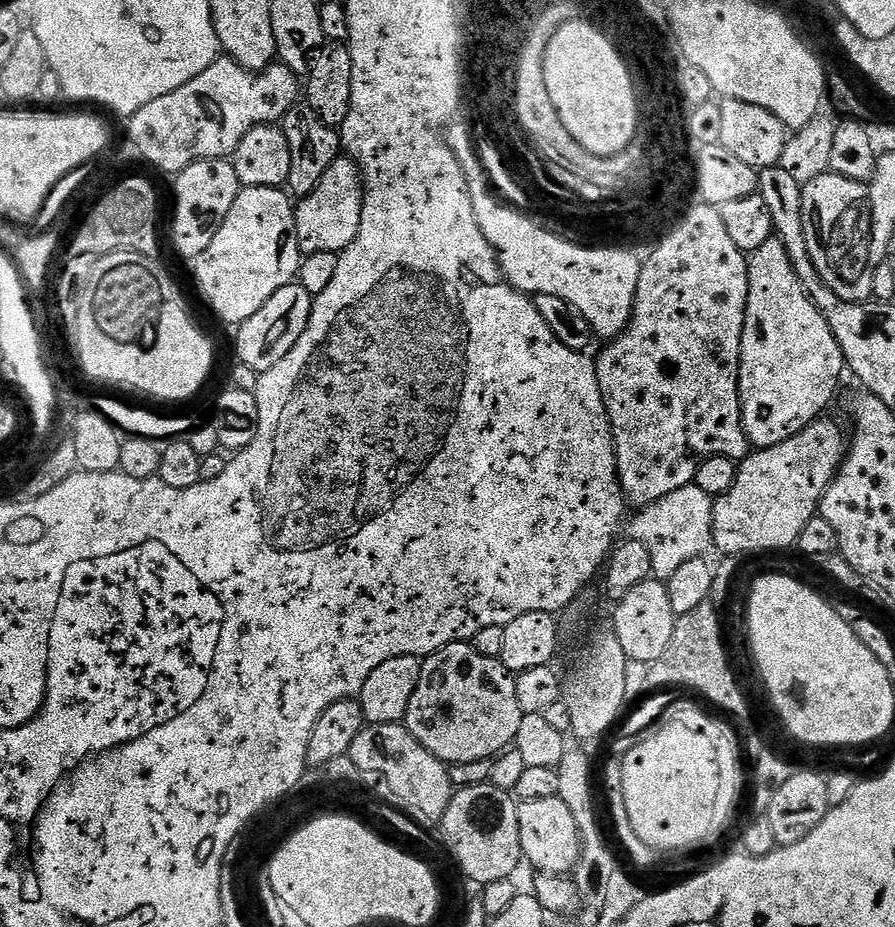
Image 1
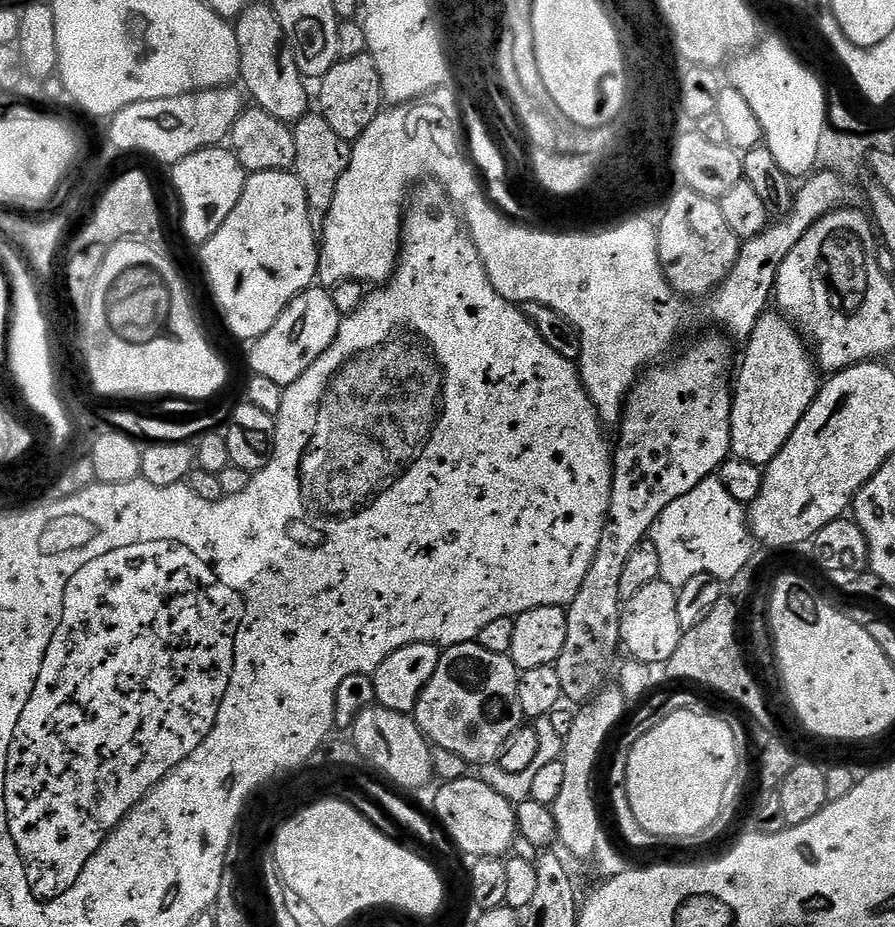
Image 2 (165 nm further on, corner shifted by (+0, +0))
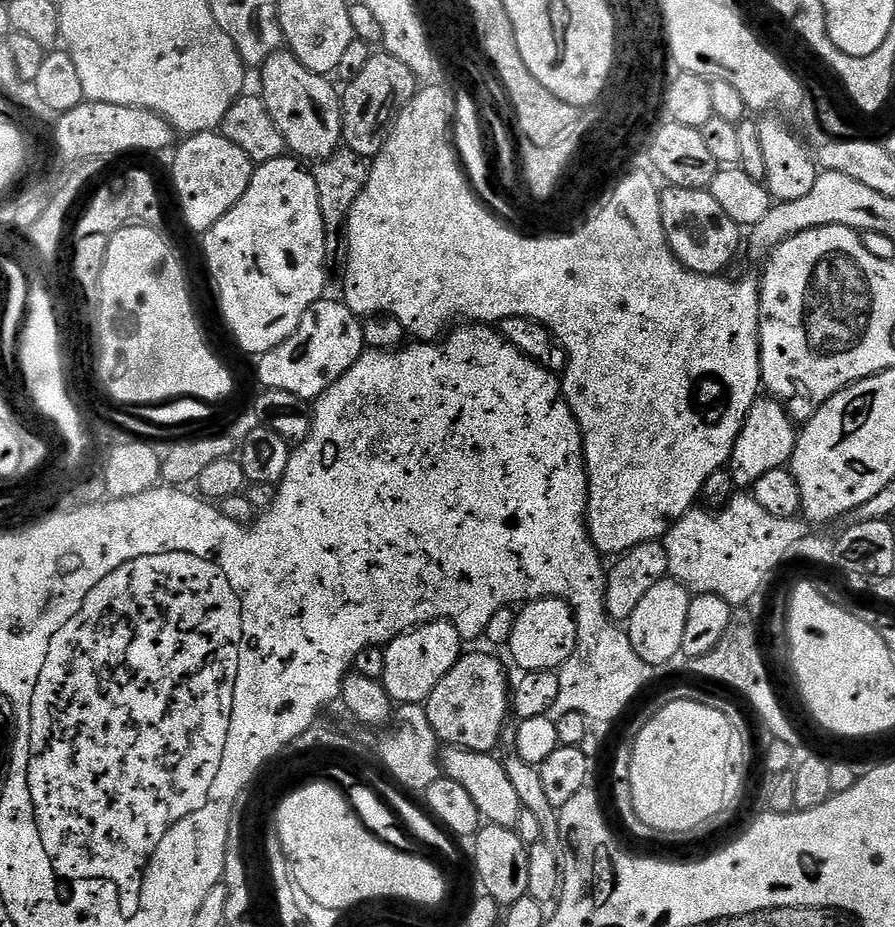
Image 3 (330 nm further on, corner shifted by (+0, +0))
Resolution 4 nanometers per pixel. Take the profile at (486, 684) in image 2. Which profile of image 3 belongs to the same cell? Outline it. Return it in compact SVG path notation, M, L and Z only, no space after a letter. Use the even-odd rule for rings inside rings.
M484 652L467 653L438 682L426 707L430 726L434 726L436 737L445 745L491 753L506 731L504 719L510 716L510 680L504 677L504 668L494 657Z

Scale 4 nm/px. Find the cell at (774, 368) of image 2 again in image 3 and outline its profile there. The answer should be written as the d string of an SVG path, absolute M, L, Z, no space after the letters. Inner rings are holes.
M771 398L756 399L750 414L746 414L742 422L742 430L734 442L726 465L726 472L732 475L733 482L740 487L737 489L751 489L752 484L762 478L762 474L785 467L792 459L797 435L797 425L780 403Z

